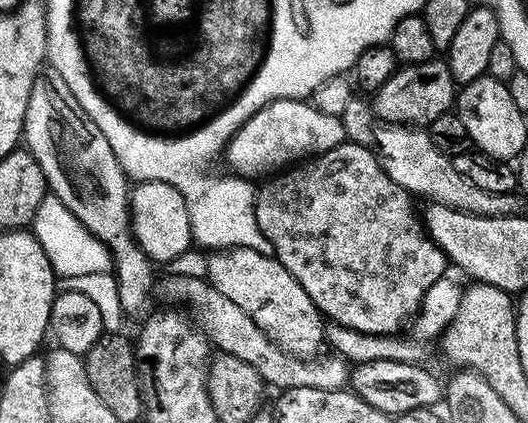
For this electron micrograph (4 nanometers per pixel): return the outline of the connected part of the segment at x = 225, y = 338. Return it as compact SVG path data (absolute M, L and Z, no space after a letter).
M174 274L162 282L162 294L167 303L177 304L188 309L189 317L194 325L208 337L211 347L223 354L231 354L247 364L252 364L256 372L260 372L262 381L267 387L281 392L292 388L324 388L325 390L340 390L349 383L351 367L345 358L331 356L311 360L297 358L288 351L282 351L252 322L252 317L244 312L239 305L228 300L223 293L218 292L205 277L193 278L190 274Z

